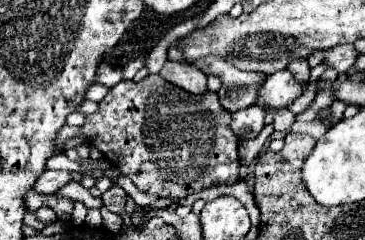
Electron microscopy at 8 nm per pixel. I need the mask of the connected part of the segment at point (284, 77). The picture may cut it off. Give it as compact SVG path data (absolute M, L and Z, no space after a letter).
M280 70L266 78L258 94L258 104L264 108L286 108L296 98L300 98L304 92L320 90L320 84L324 82L322 80L298 82L290 70Z

